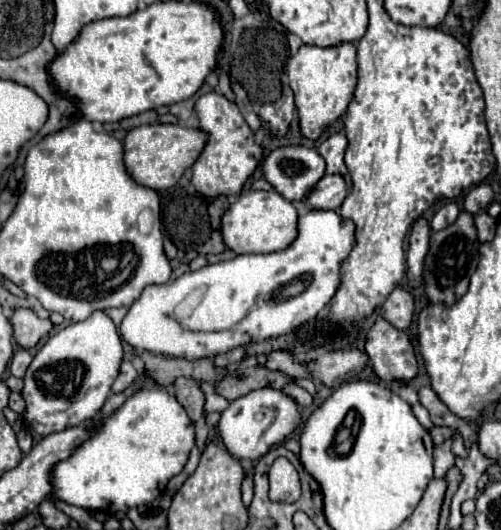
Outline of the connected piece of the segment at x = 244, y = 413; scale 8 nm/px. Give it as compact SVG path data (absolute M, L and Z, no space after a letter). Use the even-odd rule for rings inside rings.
M261 388L261 390L253 390L249 394L245 394L243 398L233 400L227 410L221 412L221 420L217 424L219 434L223 438L225 448L229 450L231 456L239 458L239 460L257 460L263 454L267 454L267 450L277 444L283 442L299 424L299 408L297 404L285 396L281 390L273 390L273 388Z

